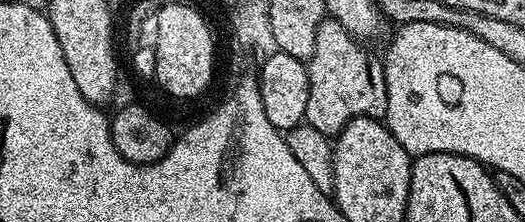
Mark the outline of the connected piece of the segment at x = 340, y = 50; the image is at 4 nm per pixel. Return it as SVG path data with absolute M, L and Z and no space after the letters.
M326 17L315 33L315 53L307 60L309 92L304 122L319 133L335 137L352 119L366 115L381 119L387 109L385 69L336 19Z

